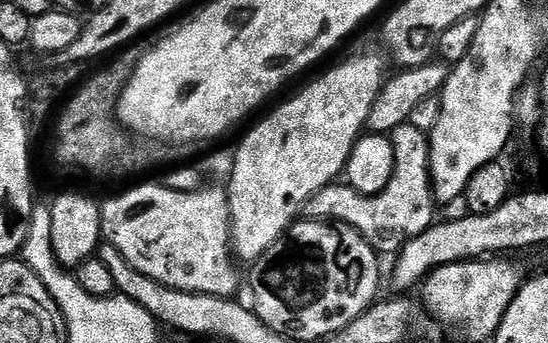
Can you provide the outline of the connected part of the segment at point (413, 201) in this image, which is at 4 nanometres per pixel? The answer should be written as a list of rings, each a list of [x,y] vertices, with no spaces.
[[[400,125],[391,134],[395,151],[395,171],[391,183],[374,197],[355,191],[348,183],[334,183],[315,191],[307,199],[303,213],[310,221],[350,225],[378,254],[396,254],[411,239],[423,235],[435,224],[433,180],[429,174],[429,135],[414,125]]]

